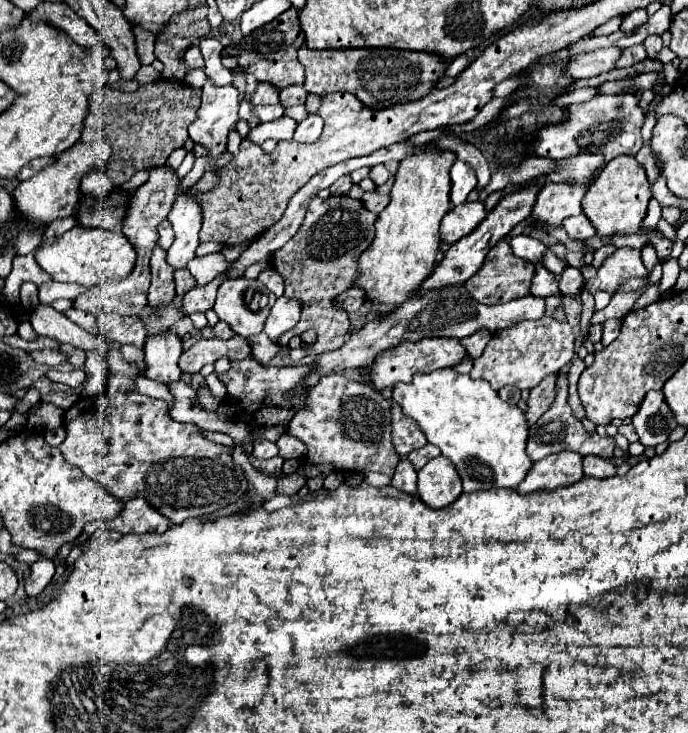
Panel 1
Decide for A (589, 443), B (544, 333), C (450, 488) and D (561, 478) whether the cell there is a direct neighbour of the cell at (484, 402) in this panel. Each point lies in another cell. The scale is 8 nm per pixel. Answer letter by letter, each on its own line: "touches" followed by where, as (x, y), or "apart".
A: touches (526, 446)
B: touches (483, 380)
C: touches (456, 470)
D: touches (524, 476)

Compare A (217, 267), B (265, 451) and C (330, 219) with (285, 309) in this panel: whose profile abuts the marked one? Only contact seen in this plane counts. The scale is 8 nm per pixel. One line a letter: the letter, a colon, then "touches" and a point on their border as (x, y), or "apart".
A: apart
B: apart
C: touches (299, 317)

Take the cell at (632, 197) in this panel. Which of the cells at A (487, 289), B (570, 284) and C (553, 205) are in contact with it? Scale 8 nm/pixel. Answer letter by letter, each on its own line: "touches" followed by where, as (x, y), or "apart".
A: apart
B: apart
C: touches (583, 197)

